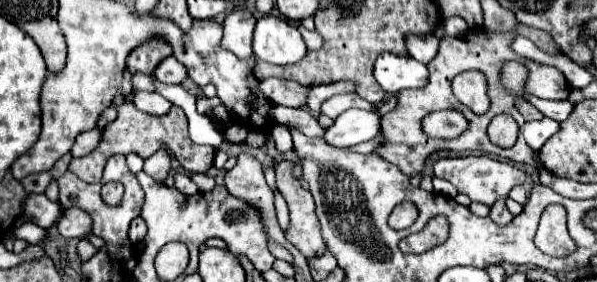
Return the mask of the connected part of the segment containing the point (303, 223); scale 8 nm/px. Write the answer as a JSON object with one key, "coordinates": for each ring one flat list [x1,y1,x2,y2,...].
{"coordinates":[[278,161,276,165,276,185,278,191,286,197,290,209,290,229,286,231,286,239,300,249,306,257,324,255,326,247,320,237,320,223,314,213,314,199,302,183,292,179,292,161]]}

